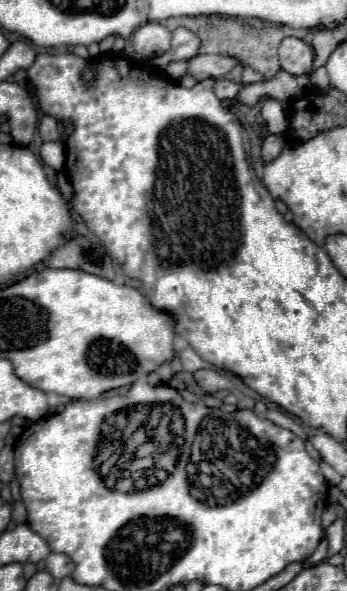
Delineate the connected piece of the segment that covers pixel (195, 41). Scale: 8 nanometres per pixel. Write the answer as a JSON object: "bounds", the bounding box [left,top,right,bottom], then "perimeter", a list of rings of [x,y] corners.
{"bounds":[151,27,201,71],"perimeter":[[[179,27],[173,31],[173,41],[171,41],[171,49],[153,59],[151,65],[159,71],[163,71],[171,61],[181,61],[181,59],[191,59],[199,53],[199,47],[201,47],[201,39],[195,31],[187,29],[187,27]]]}

